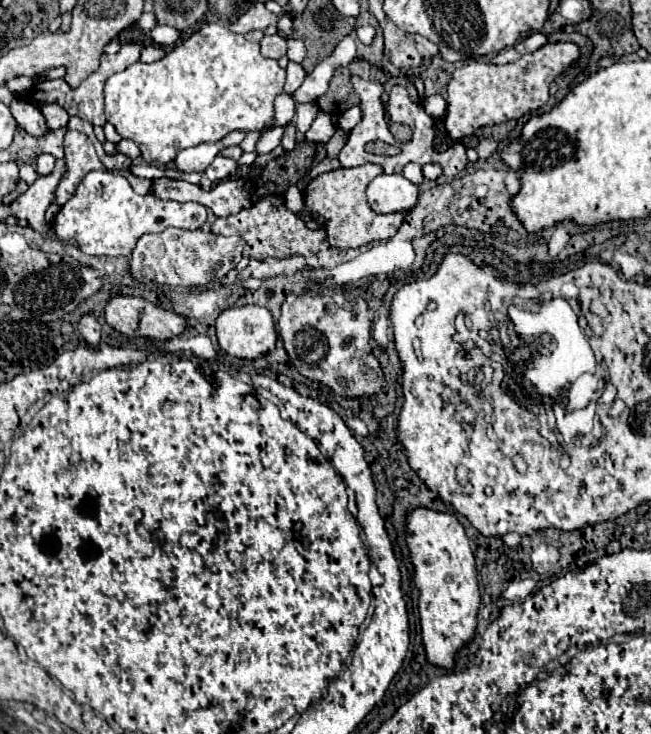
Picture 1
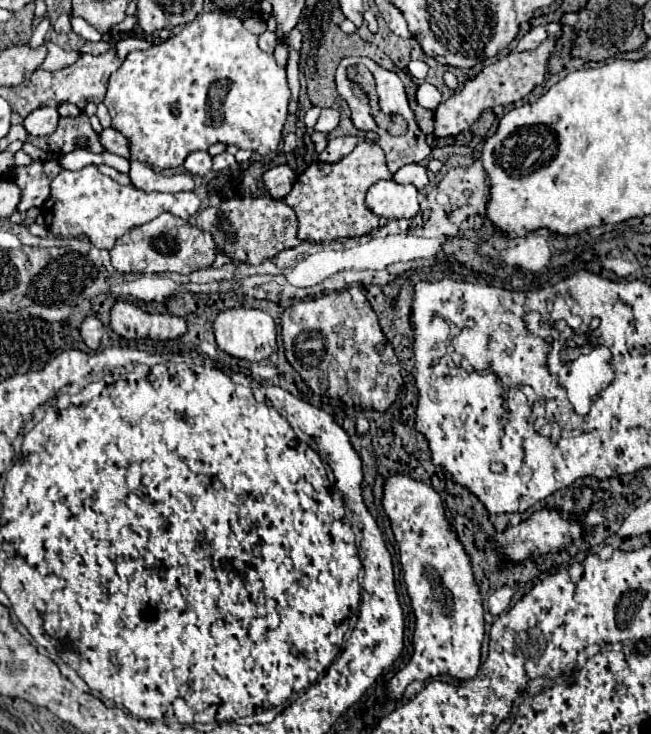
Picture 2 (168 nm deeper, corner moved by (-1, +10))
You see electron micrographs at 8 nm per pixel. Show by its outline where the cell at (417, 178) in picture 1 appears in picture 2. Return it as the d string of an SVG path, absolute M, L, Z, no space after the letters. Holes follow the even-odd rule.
M410 163L410 165L404 165L400 167L392 179L396 183L402 183L402 185L414 185L418 191L422 191L426 185L428 185L428 175L426 175L426 169L418 163Z

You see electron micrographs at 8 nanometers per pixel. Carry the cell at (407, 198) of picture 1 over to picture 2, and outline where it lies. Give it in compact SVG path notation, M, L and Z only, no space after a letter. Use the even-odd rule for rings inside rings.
M392 179L374 183L366 193L366 207L382 219L410 219L418 213L418 189L414 185L398 185Z

